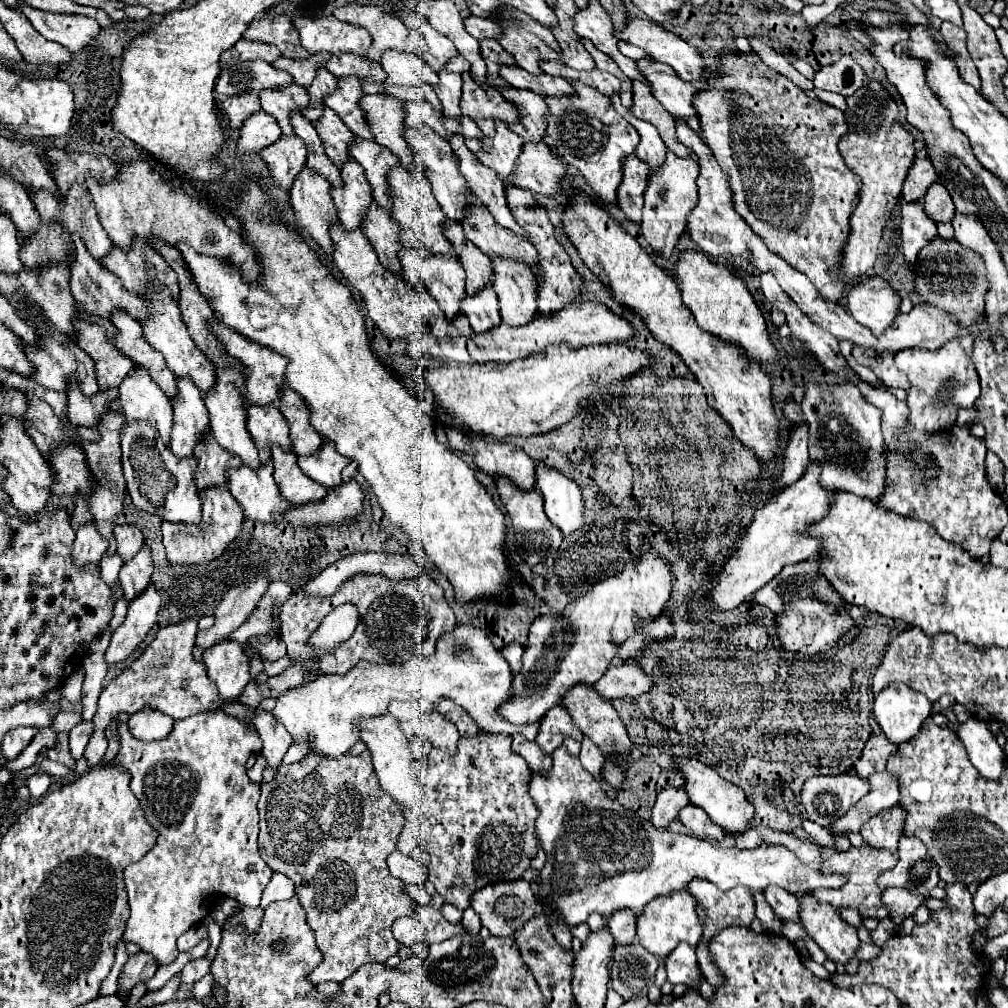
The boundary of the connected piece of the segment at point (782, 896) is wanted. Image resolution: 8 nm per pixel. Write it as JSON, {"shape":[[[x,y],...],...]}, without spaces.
{"shape":[[[769,887],[769,889],[765,889],[765,899],[773,907],[773,911],[775,911],[775,915],[779,919],[801,923],[801,917],[799,917],[801,905],[799,905],[799,897],[797,895],[787,893],[785,889]]]}

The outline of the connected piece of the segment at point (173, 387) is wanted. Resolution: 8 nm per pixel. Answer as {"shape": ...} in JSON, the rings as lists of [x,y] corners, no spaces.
{"shape":[[[115,313],[111,317],[111,321],[117,327],[115,345],[127,357],[135,359],[135,363],[145,367],[149,371],[149,377],[163,389],[163,393],[167,397],[171,397],[171,399],[177,397],[177,377],[173,377],[173,373],[169,373],[161,353],[157,353],[149,345],[149,341],[143,337],[141,323],[131,319],[127,313]]]}

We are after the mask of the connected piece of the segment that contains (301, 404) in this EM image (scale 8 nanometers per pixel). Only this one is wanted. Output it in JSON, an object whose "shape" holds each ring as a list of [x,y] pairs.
{"shape":[[[285,387],[279,399],[279,409],[289,421],[293,451],[297,455],[315,455],[323,447],[325,439],[313,429],[309,421],[311,411],[307,409],[307,403],[301,399],[301,395],[297,395],[297,391],[293,391],[291,387]]]}

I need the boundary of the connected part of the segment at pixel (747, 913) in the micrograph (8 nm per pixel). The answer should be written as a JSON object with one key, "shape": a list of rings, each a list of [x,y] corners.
{"shape":[[[693,879],[693,881],[689,881],[687,891],[695,897],[695,901],[697,901],[697,915],[701,919],[701,923],[703,923],[703,937],[701,937],[701,941],[695,947],[695,953],[697,953],[697,959],[699,959],[699,967],[701,967],[705,979],[711,983],[711,987],[713,985],[721,985],[721,977],[717,977],[717,969],[713,969],[713,963],[709,961],[709,949],[707,949],[707,945],[709,945],[711,937],[719,929],[723,929],[727,925],[745,925],[745,927],[751,925],[751,921],[755,917],[755,899],[753,899],[753,893],[751,893],[751,889],[745,889],[745,887],[721,891],[721,889],[717,889],[713,883],[709,883],[705,879]]]}

